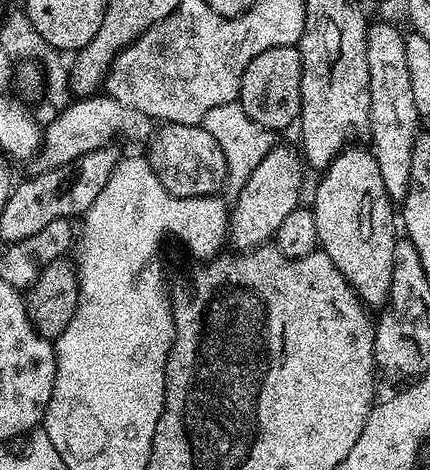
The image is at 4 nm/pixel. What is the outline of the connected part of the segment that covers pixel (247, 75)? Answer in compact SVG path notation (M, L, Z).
M274 46L270 50L262 50L258 58L246 66L240 83L238 102L244 108L244 113L250 119L258 122L263 128L277 130L276 128L288 128L297 123L300 118L300 87L302 86L302 62L300 61L300 49L296 46Z

